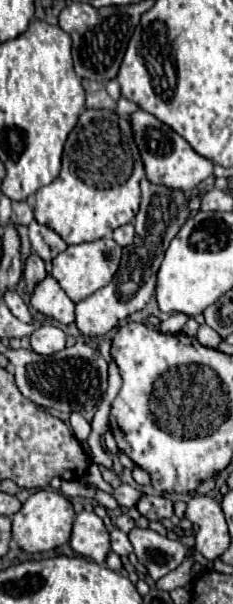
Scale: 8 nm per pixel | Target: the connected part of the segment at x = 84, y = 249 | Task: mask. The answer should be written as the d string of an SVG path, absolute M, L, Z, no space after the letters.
M103 237L103 239L91 241L91 243L69 245L63 253L59 253L53 259L51 275L59 281L61 289L69 295L69 299L73 303L79 303L85 297L89 297L93 291L105 287L111 281L111 277L115 275L115 271L119 267L119 259L121 259L121 247L111 237Z

